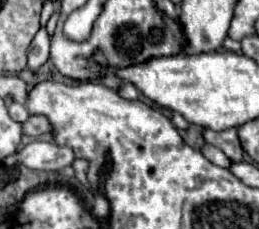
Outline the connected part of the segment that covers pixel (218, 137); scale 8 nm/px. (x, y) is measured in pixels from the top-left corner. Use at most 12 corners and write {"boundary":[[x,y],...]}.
{"boundary":[[237,128],[205,130],[205,140],[233,162],[243,160]]}

